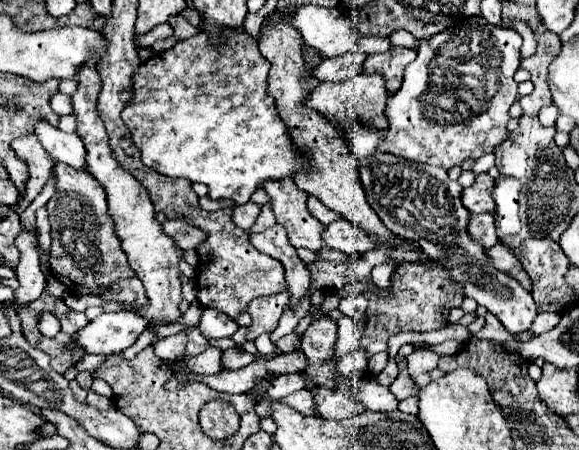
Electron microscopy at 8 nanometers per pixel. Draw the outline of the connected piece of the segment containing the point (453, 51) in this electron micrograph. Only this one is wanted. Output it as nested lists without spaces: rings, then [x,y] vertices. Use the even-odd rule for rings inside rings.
[[[475,16],[465,22],[461,22],[455,28],[449,28],[441,34],[435,34],[427,40],[421,40],[421,46],[417,48],[417,58],[405,68],[403,86],[387,100],[385,116],[389,120],[389,128],[381,144],[377,146],[377,152],[387,152],[401,156],[405,160],[433,164],[441,168],[453,168],[461,166],[465,160],[479,160],[485,154],[491,154],[495,146],[499,146],[507,138],[507,122],[509,122],[509,108],[517,100],[517,82],[513,80],[513,74],[519,68],[519,48],[521,48],[521,36],[515,30],[507,30],[501,26],[491,26],[483,18]],[[459,52],[473,52],[471,58],[459,62]],[[455,74],[459,76],[461,84],[447,84],[445,76]],[[457,90],[459,100],[439,100],[441,94]],[[437,106],[447,112],[447,116],[437,116]]]

